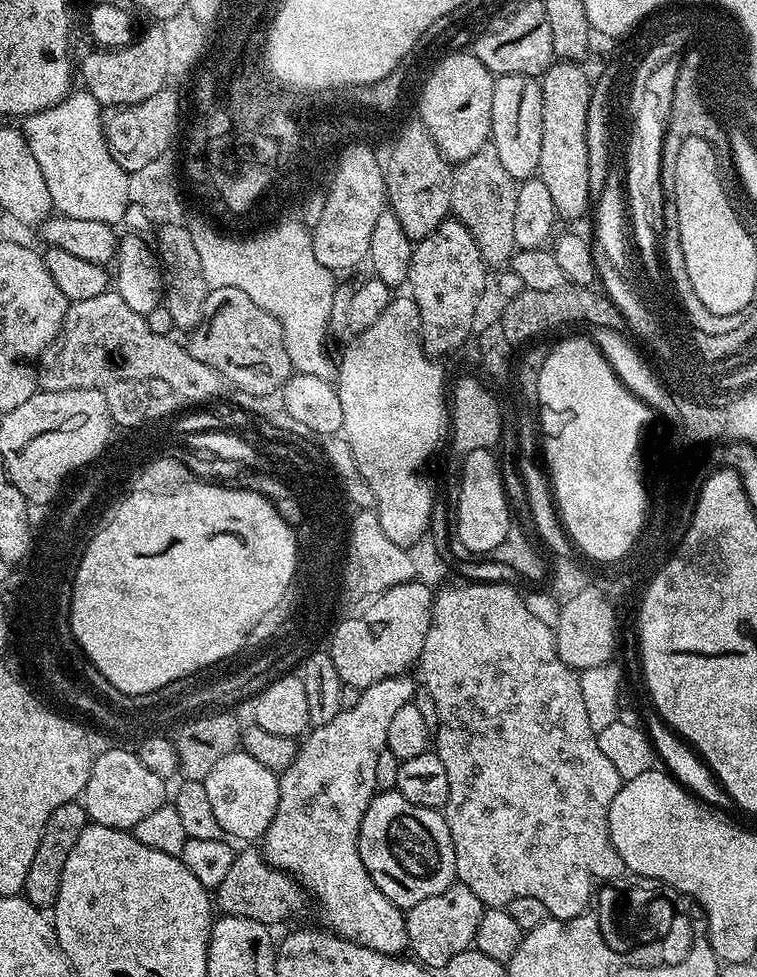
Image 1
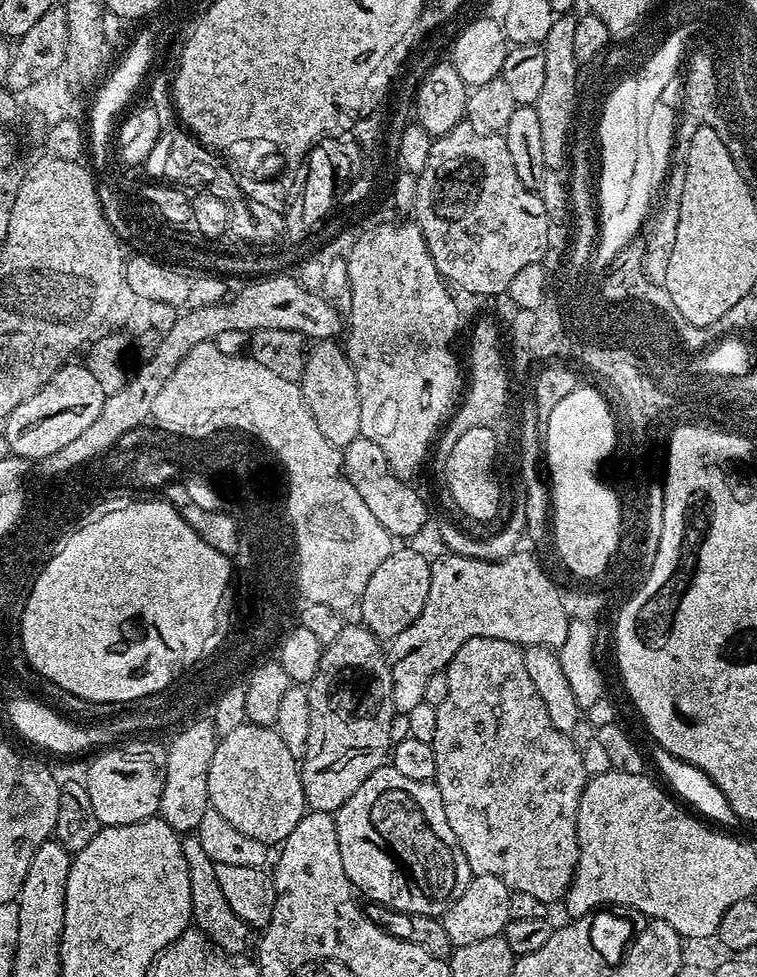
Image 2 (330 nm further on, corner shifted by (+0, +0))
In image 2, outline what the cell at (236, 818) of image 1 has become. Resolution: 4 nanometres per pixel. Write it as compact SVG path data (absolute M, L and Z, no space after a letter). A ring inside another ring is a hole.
M245 722L230 730L230 734L217 742L217 748L210 758L208 802L211 811L222 814L222 818L226 818L230 826L269 846L279 845L290 834L290 830L298 826L306 811L298 760L290 754L290 750L286 750L286 742L282 742L275 727L263 728Z

